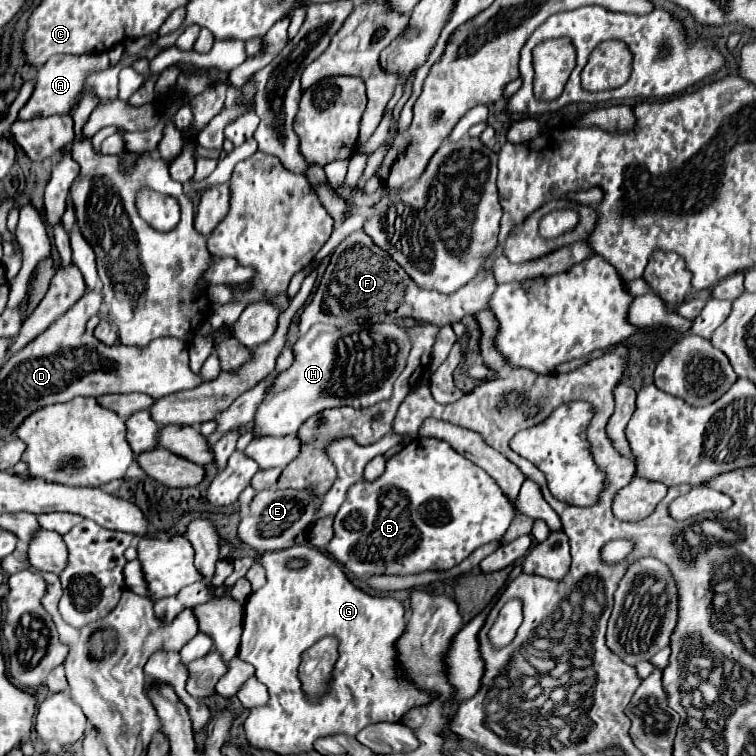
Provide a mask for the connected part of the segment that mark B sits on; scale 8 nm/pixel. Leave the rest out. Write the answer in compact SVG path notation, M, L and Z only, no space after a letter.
M415 439L397 455L387 459L385 473L375 481L357 481L349 487L345 503L333 521L333 539L327 551L357 577L363 575L407 575L419 571L443 571L451 567L431 565L431 561L461 563L477 547L499 541L513 519L513 507L499 485L475 463L451 449L441 439Z

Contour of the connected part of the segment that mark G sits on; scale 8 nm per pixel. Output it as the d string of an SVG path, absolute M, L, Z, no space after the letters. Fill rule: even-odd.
M295 545L283 551L265 553L261 563L267 571L267 583L259 591L251 593L245 603L245 623L243 623L243 637L239 647L239 659L249 661L255 667L257 679L269 689L269 703L261 707L253 707L247 721L245 733L253 747L269 749L277 755L293 755L303 751L313 751L313 741L325 735L345 733L355 737L361 729L371 723L379 721L399 721L403 715L413 707L423 707L433 703L439 695L427 691L413 683L411 679L403 677L399 671L397 661L397 639L405 633L405 609L403 603L385 595L373 597L365 591L357 589L341 571L339 563L321 553L311 545ZM291 561L303 561L305 565L299 569L291 569ZM333 635L339 639L339 659L331 671L331 681L327 691L321 695L319 701L311 701L307 693L301 689L299 679L299 663L303 651L315 645L319 639Z

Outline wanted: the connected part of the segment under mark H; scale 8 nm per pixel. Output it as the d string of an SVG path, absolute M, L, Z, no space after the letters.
M391 321L383 323L355 323L347 327L333 327L333 325L313 325L307 335L299 337L293 345L293 365L287 371L281 371L277 379L273 379L273 387L265 391L265 399L255 411L253 419L253 437L261 435L295 435L301 423L315 415L317 411L329 409L329 407L355 407L363 409L369 405L375 405L377 401L383 401L391 395L393 381L405 367L405 359L409 355L411 343L407 337L405 327L395 325Z

